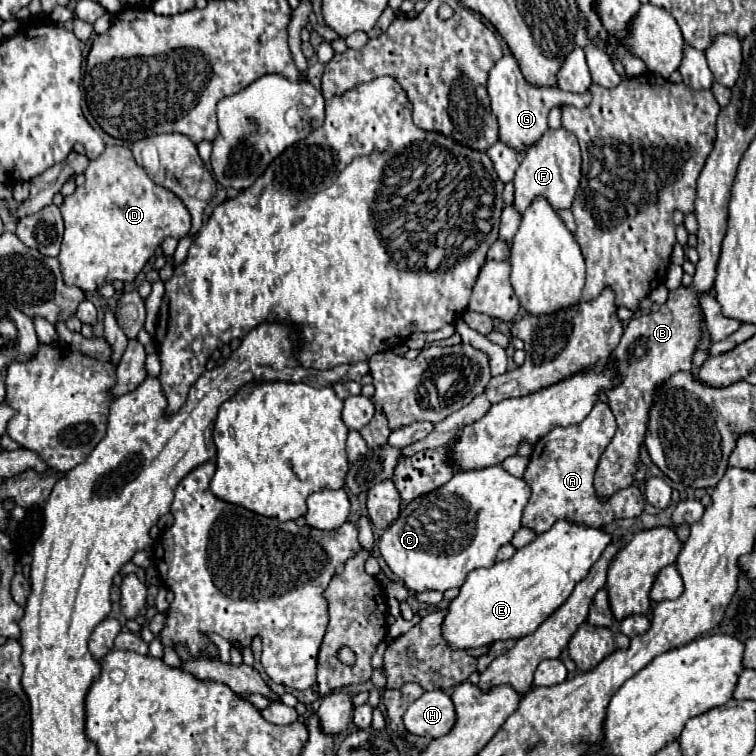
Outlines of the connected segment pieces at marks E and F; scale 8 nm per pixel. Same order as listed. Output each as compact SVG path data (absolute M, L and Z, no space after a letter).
M563 519L533 543L517 549L511 559L499 561L487 569L471 571L459 589L459 595L449 603L441 623L445 643L453 649L471 649L531 635L567 601L573 587L587 577L591 565L609 543L611 535L601 529Z
M549 129L541 141L527 149L517 175L515 175L515 201L513 207L519 211L519 215L525 213L525 209L537 199L545 197L547 203L555 209L569 209L575 197L575 191L579 187L581 179L581 155L579 155L579 143L577 137L565 129Z

